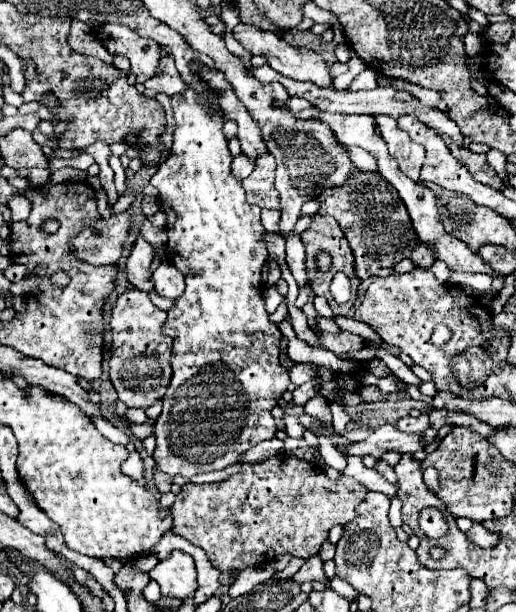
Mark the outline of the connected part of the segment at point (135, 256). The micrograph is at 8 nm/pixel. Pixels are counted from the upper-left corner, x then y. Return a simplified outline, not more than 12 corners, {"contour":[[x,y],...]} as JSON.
{"contour":[[143,237],[127,257],[127,279],[151,291],[153,247]]}

